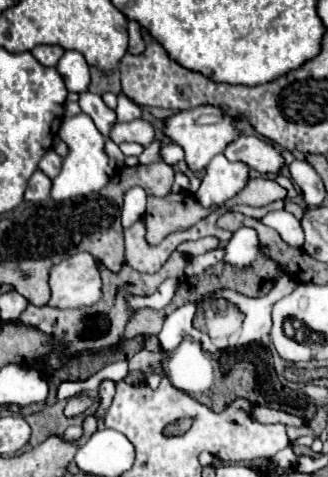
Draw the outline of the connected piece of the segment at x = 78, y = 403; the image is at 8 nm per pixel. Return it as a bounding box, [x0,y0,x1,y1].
[65,394,95,418]

